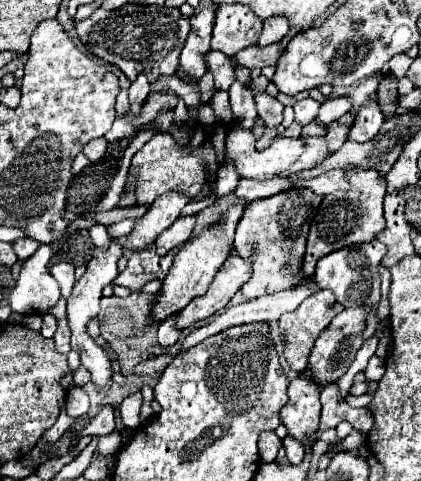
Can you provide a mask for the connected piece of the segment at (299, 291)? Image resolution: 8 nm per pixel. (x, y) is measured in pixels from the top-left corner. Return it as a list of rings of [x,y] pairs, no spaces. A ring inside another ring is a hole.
[[[312,281],[312,283],[306,283],[302,287],[294,287],[288,291],[264,295],[264,297],[234,305],[234,307],[226,309],[224,313],[218,313],[214,317],[214,321],[210,321],[208,325],[198,327],[188,337],[184,337],[184,341],[180,343],[180,351],[186,351],[186,349],[202,343],[204,339],[208,339],[210,335],[216,335],[216,333],[220,333],[228,327],[234,327],[234,325],[244,325],[244,323],[252,323],[252,321],[274,323],[282,313],[294,311],[314,291],[318,291],[318,285]]]

